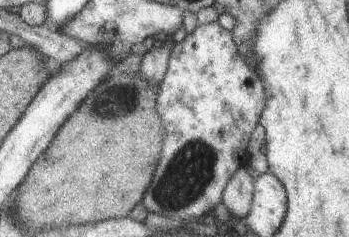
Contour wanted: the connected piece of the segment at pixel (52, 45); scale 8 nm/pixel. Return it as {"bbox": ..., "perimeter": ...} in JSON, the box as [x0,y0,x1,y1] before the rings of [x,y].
{"bbox":[35,25,88,65],"perimeter":[[[49,25],[38,26],[35,42],[39,51],[56,61],[59,65],[73,61],[88,45],[59,33]]]}

